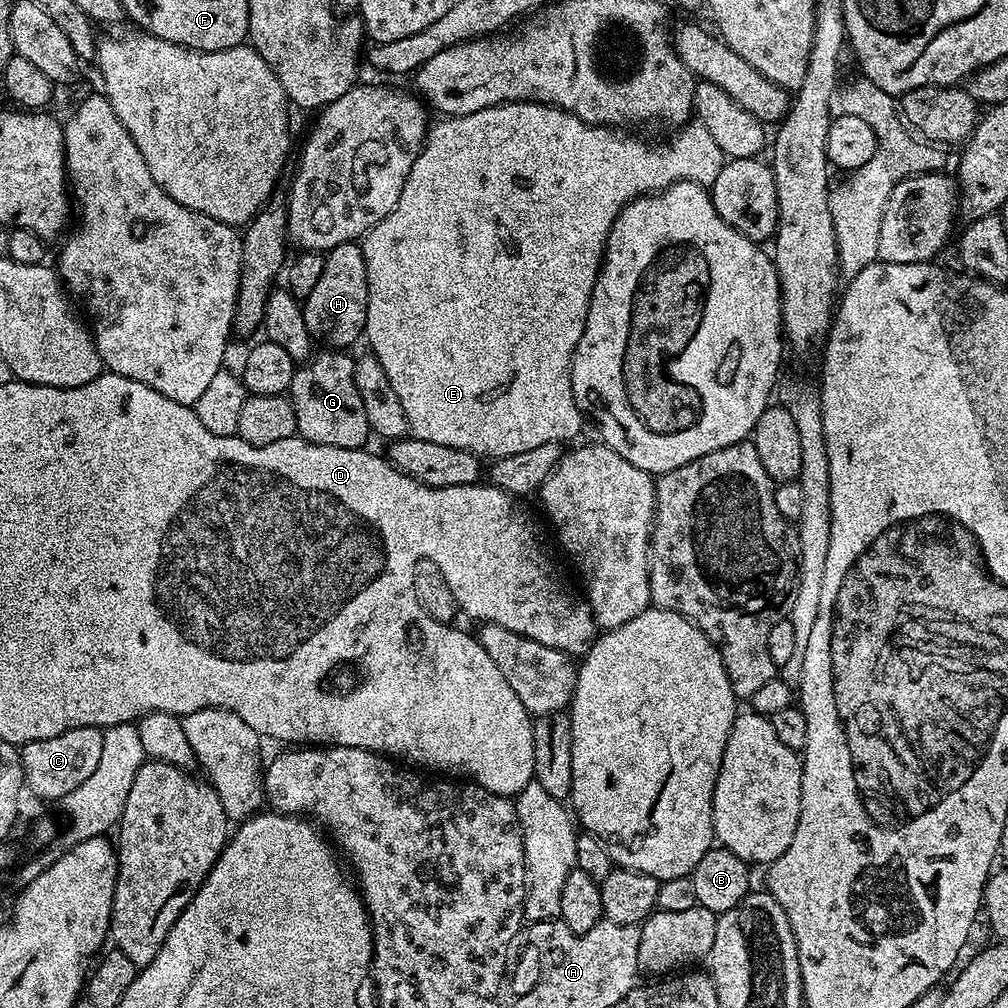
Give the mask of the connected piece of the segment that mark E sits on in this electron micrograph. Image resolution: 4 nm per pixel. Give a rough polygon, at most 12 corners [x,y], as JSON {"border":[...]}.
{"border":[[502,102],[362,238],[409,433],[572,440],[624,205],[726,163]]}

